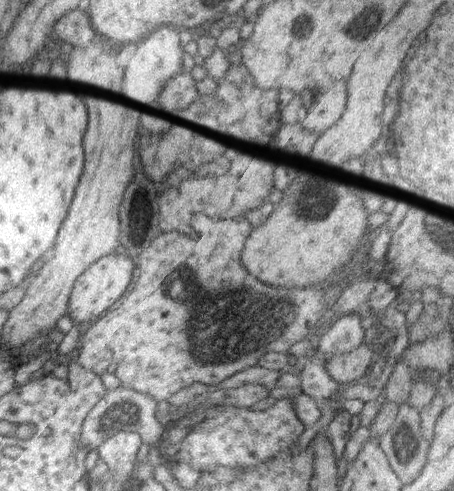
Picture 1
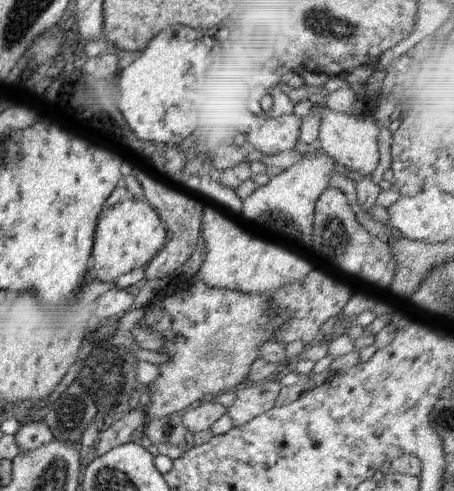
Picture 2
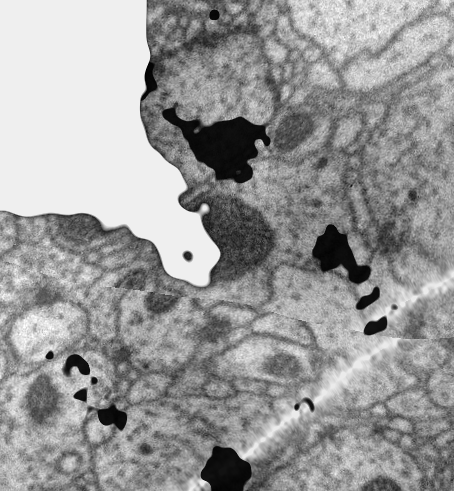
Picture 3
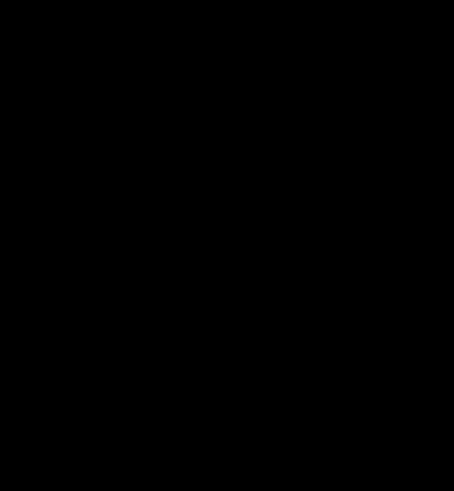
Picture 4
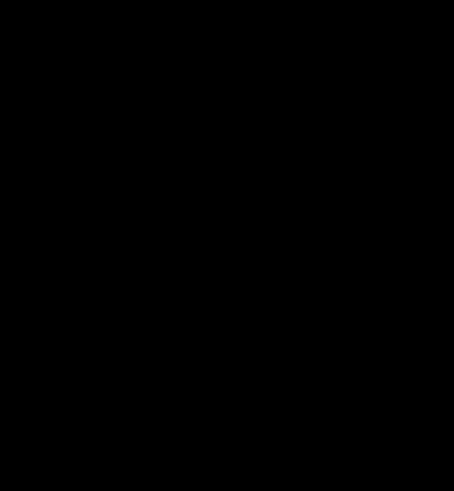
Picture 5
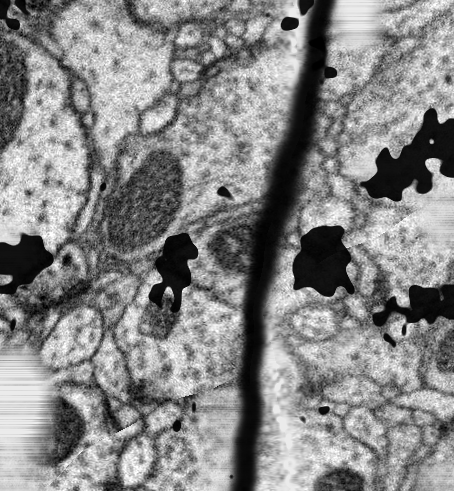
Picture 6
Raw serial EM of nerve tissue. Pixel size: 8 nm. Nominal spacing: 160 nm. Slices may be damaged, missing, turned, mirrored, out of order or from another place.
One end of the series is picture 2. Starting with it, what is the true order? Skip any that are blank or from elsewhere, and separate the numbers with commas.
2, 1, 6, 3

